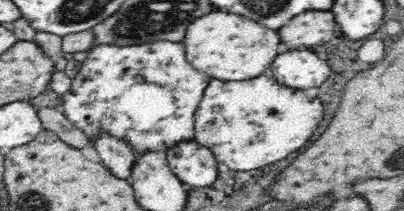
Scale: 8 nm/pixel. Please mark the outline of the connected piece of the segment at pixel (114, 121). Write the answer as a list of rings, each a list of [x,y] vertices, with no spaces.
[[[159,39],[140,45],[96,44],[90,48],[90,51],[86,54],[86,59],[81,62],[77,73],[71,78],[70,89],[61,95],[59,109],[64,114],[64,117],[87,137],[89,144],[92,143],[93,145],[96,137],[98,137],[100,133],[107,133],[116,139],[125,141],[130,146],[130,149],[137,155],[156,153],[156,151],[167,152],[170,147],[174,147],[174,145],[178,145],[178,143],[195,141],[194,115],[196,115],[196,109],[198,109],[198,105],[200,105],[202,97],[204,97],[204,91],[206,87],[208,87],[210,80],[211,77],[209,75],[192,67],[192,65],[186,61],[186,48],[183,42]]]

